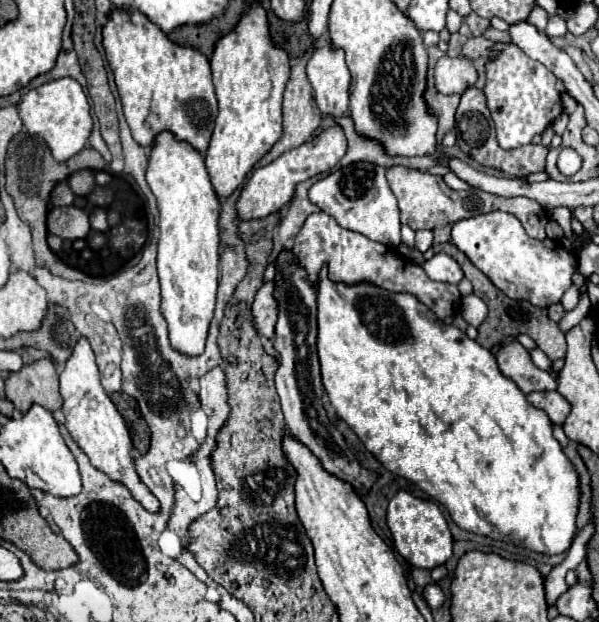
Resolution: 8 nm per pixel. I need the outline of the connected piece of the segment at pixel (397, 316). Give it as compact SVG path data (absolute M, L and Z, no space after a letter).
M321 268L319 282L317 282L317 354L321 362L321 376L323 386L329 394L331 406L337 410L337 414L349 424L349 428L359 436L359 440L365 444L365 448L393 474L407 478L409 482L417 484L423 492L433 496L439 504L447 508L451 514L451 520L461 526L463 530L469 530L473 534L491 536L497 540L511 540L521 542L533 552L541 554L559 554L571 546L571 540L575 536L575 516L577 516L577 504L579 504L579 478L567 456L563 454L559 442L553 438L551 420L545 416L543 410L531 406L525 398L525 394L501 374L497 366L497 358L485 350L475 340L469 340L465 332L461 332L455 326L445 326L443 320L435 316L433 310L429 310L425 304L417 300L413 294L403 292L389 292L385 288L379 288L377 284L361 282L361 284L345 284L345 282L333 282L327 278L327 268Z

